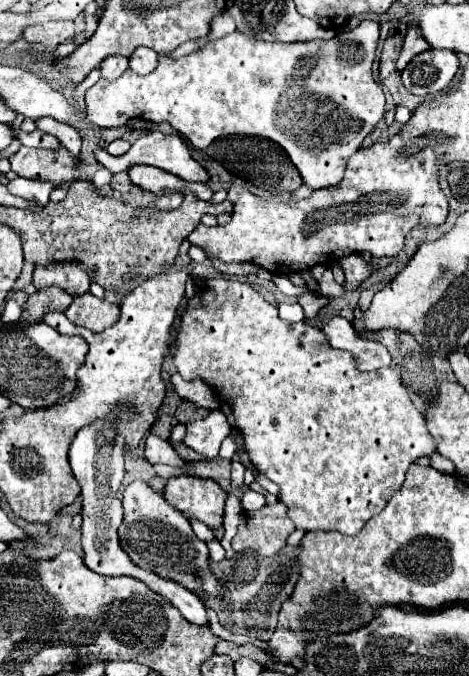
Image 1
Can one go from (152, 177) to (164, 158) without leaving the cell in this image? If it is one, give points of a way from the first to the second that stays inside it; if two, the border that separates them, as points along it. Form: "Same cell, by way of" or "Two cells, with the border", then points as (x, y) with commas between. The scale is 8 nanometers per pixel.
Two cells, with the border (128, 171), (133, 165), (148, 165), (163, 169), (163, 171), (172, 173), (191, 183), (207, 184)

